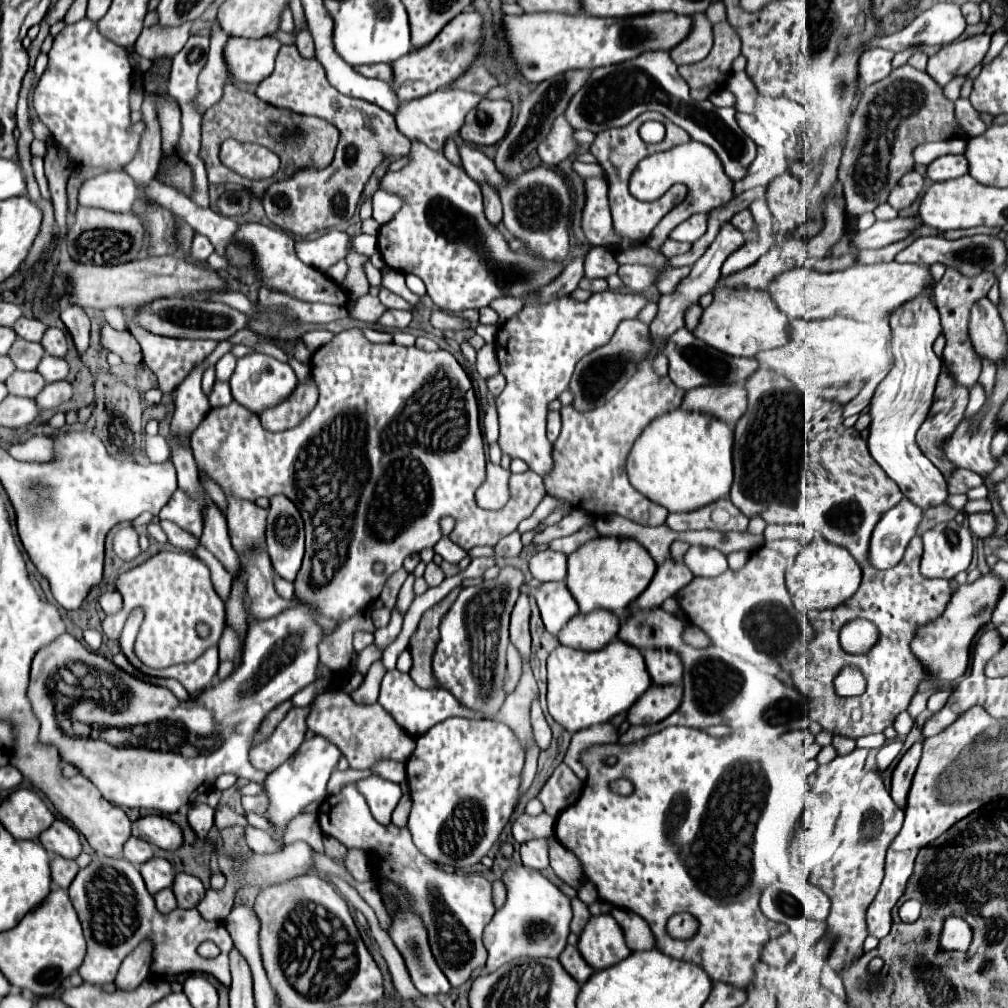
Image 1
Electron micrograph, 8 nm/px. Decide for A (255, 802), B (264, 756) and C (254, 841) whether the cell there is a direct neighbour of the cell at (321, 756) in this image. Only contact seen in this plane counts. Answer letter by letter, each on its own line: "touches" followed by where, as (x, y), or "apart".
A: touches (267, 803)
B: touches (287, 759)
C: touches (275, 840)

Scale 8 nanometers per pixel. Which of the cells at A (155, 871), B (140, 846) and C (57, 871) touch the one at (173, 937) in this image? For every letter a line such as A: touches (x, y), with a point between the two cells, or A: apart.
A: touches (144, 882)
B: touches (130, 862)
C: touches (73, 879)

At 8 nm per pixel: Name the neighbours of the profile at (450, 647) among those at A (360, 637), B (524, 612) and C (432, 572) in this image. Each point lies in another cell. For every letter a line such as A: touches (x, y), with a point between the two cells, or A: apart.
A: apart
B: touches (509, 618)
C: apart

